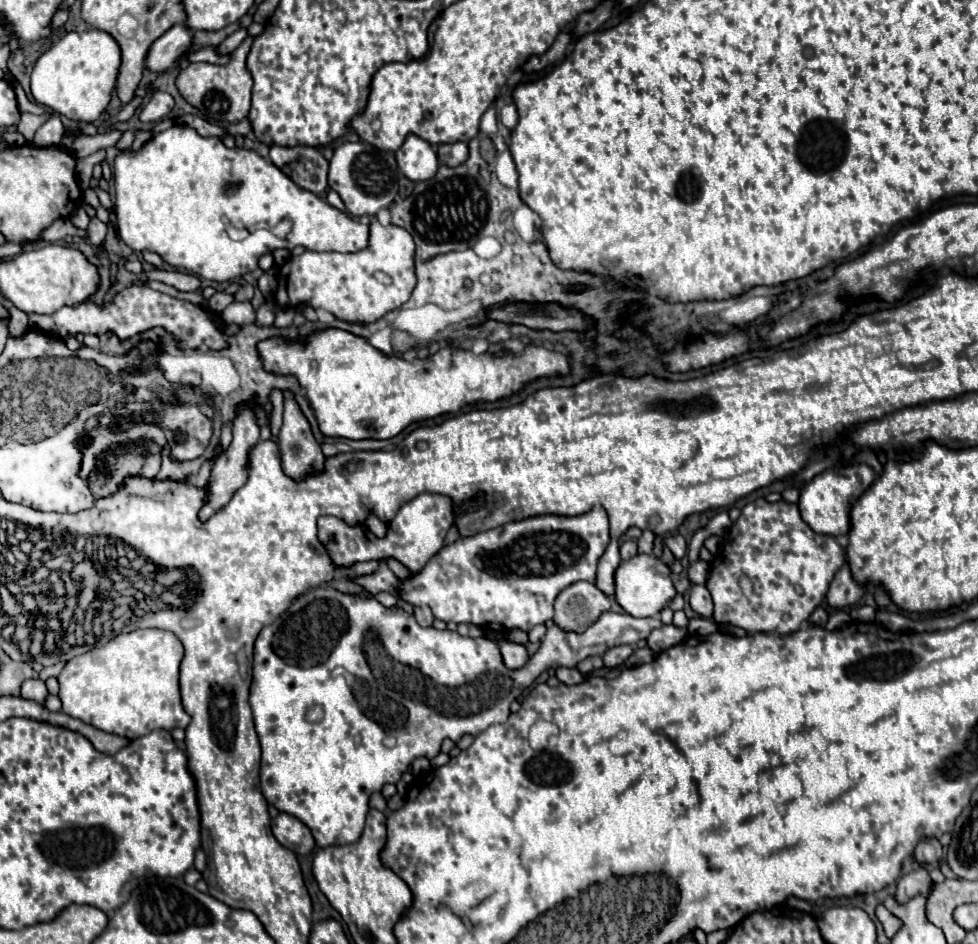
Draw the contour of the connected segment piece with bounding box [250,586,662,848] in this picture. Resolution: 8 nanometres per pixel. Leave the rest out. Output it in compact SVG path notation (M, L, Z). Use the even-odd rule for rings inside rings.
M320 586L314 588L310 592L306 592L304 596L300 596L298 600L292 602L292 606L280 614L280 618L270 624L264 626L262 632L256 638L256 646L254 646L254 672L252 672L252 688L250 688L250 706L254 712L254 724L256 724L256 732L260 736L261 760L260 760L260 788L264 792L264 798L268 800L268 804L274 804L278 810L292 814L296 818L300 818L314 834L316 838L316 846L318 848L326 848L326 846L342 846L342 844L350 844L356 842L362 834L364 828L364 820L368 814L368 800L374 792L380 792L384 784L396 784L400 780L400 776L408 770L408 766L412 764L414 758L426 756L426 758L434 758L440 752L440 744L444 738L450 738L454 742L458 742L464 734L480 734L484 732L488 726L500 724L504 720L508 720L510 716L510 704L540 676L540 672L548 670L548 668L556 668L556 666L568 666L574 668L580 660L584 660L586 656L602 656L608 648L616 646L616 644L630 644L634 646L638 640L646 638L654 628L660 628L662 620L660 616L656 618L634 618L630 614L616 614L616 612L604 612L604 616L600 616L600 620L588 628L582 634L568 634L556 626L548 626L548 632L542 640L540 650L530 658L530 662L520 668L520 670L508 670L504 668L498 644L486 638L464 638L458 632L450 632L450 630L436 630L434 626L430 628L422 628L414 616L398 606L394 608L386 608L382 606L376 598L362 598L362 596L352 596L352 594L342 594L332 586ZM336 666L344 666L346 674L330 678L330 672ZM312 704L320 704L324 708L324 720L318 724L310 724L304 720L304 710L310 708ZM386 738L394 738L396 744L392 744L390 748L384 746Z

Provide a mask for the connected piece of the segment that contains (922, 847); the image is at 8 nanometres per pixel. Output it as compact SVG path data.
M930 838L930 842L920 842L914 850L914 858L920 862L920 864L926 864L930 862L930 866L938 864L938 860L942 858L942 846L936 838Z

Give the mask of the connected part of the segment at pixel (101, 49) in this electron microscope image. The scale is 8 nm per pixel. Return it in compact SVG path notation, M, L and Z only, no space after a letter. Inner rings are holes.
M94 28L82 33L68 32L34 64L32 96L68 120L94 122L110 102L118 68L120 48L108 32Z

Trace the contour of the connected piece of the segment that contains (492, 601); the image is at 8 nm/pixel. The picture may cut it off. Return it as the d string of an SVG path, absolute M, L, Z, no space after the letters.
M594 508L582 516L532 516L528 520L520 520L520 522L508 522L500 528L494 528L494 530L488 530L488 532L480 532L476 536L470 536L470 538L458 538L456 542L452 542L450 546L442 548L426 566L420 574L416 574L414 578L410 580L404 580L402 586L400 586L400 596L410 602L412 606L430 606L432 612L434 612L434 618L438 620L444 620L444 622L466 622L466 624L474 624L478 628L486 628L486 630L494 630L494 632L502 632L502 630L524 630L524 632L530 632L534 626L538 624L546 624L550 618L552 618L552 604L556 600L556 596L570 584L574 582L580 582L580 580L586 580L586 582L594 582L596 580L596 564L598 564L598 558L604 554L606 546L608 546L608 516L602 508Z

